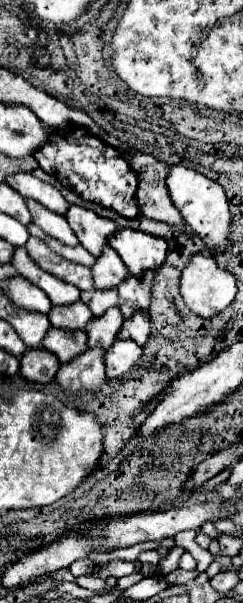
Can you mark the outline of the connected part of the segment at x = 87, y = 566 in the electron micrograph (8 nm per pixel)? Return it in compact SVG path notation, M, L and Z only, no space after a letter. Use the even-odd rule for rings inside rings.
M80 560L80 562L74 562L72 566L70 566L70 572L72 572L72 576L86 576L86 574L90 574L94 570L94 562L92 560Z

